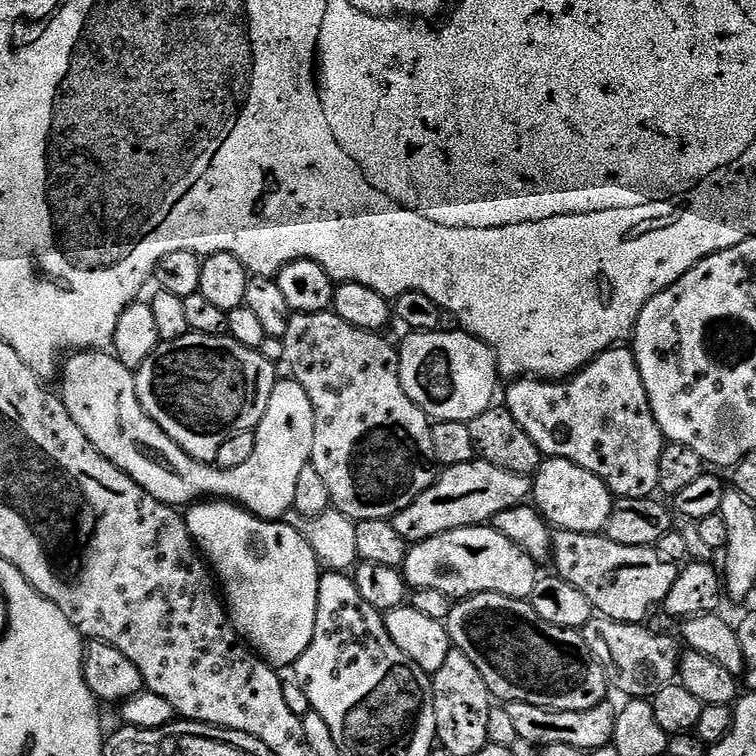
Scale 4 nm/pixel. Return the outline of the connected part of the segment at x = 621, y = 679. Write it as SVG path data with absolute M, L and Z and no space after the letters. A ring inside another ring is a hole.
M597 615L589 624L582 629L582 635L590 654L602 666L606 674L609 685L620 692L625 692L628 698L651 698L655 692L662 690L662 686L673 683L677 679L680 670L680 657L682 655L681 645L677 637L659 636L656 632L651 632L644 624L627 624L617 620L609 620L607 616Z

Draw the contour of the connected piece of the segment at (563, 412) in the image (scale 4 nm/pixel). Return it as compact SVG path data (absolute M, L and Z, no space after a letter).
M610 347L575 376L562 380L516 378L509 384L503 403L545 457L569 460L590 470L606 482L613 497L647 500L657 495L658 458L666 441L650 410L631 347Z

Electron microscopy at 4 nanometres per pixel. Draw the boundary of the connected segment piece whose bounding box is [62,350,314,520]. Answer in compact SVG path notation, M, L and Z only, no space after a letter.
M104 350L77 352L63 361L62 376L63 372L62 399L70 418L78 422L78 430L82 430L86 438L90 438L93 446L106 459L114 462L114 466L118 466L127 476L134 478L134 482L138 482L143 492L150 494L158 502L173 506L191 506L205 498L215 498L239 504L241 508L255 516L261 516L263 520L280 520L287 517L284 516L287 512L293 511L294 489L298 486L298 477L304 468L311 465L314 450L314 406L310 402L310 394L306 394L306 390L302 390L296 380L277 379L270 394L270 402L266 406L266 414L262 414L262 422L254 429L254 454L250 454L249 460L242 462L242 466L237 468L217 468L190 458L152 421L138 398L133 369L122 366L115 355Z

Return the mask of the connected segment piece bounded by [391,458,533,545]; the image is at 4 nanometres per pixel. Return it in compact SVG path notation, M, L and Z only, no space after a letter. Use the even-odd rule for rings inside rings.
M474 459L462 466L444 468L430 485L406 510L391 519L394 530L408 540L409 545L446 534L450 530L487 525L502 510L525 503L532 491L533 481L510 470L502 470L490 462Z

